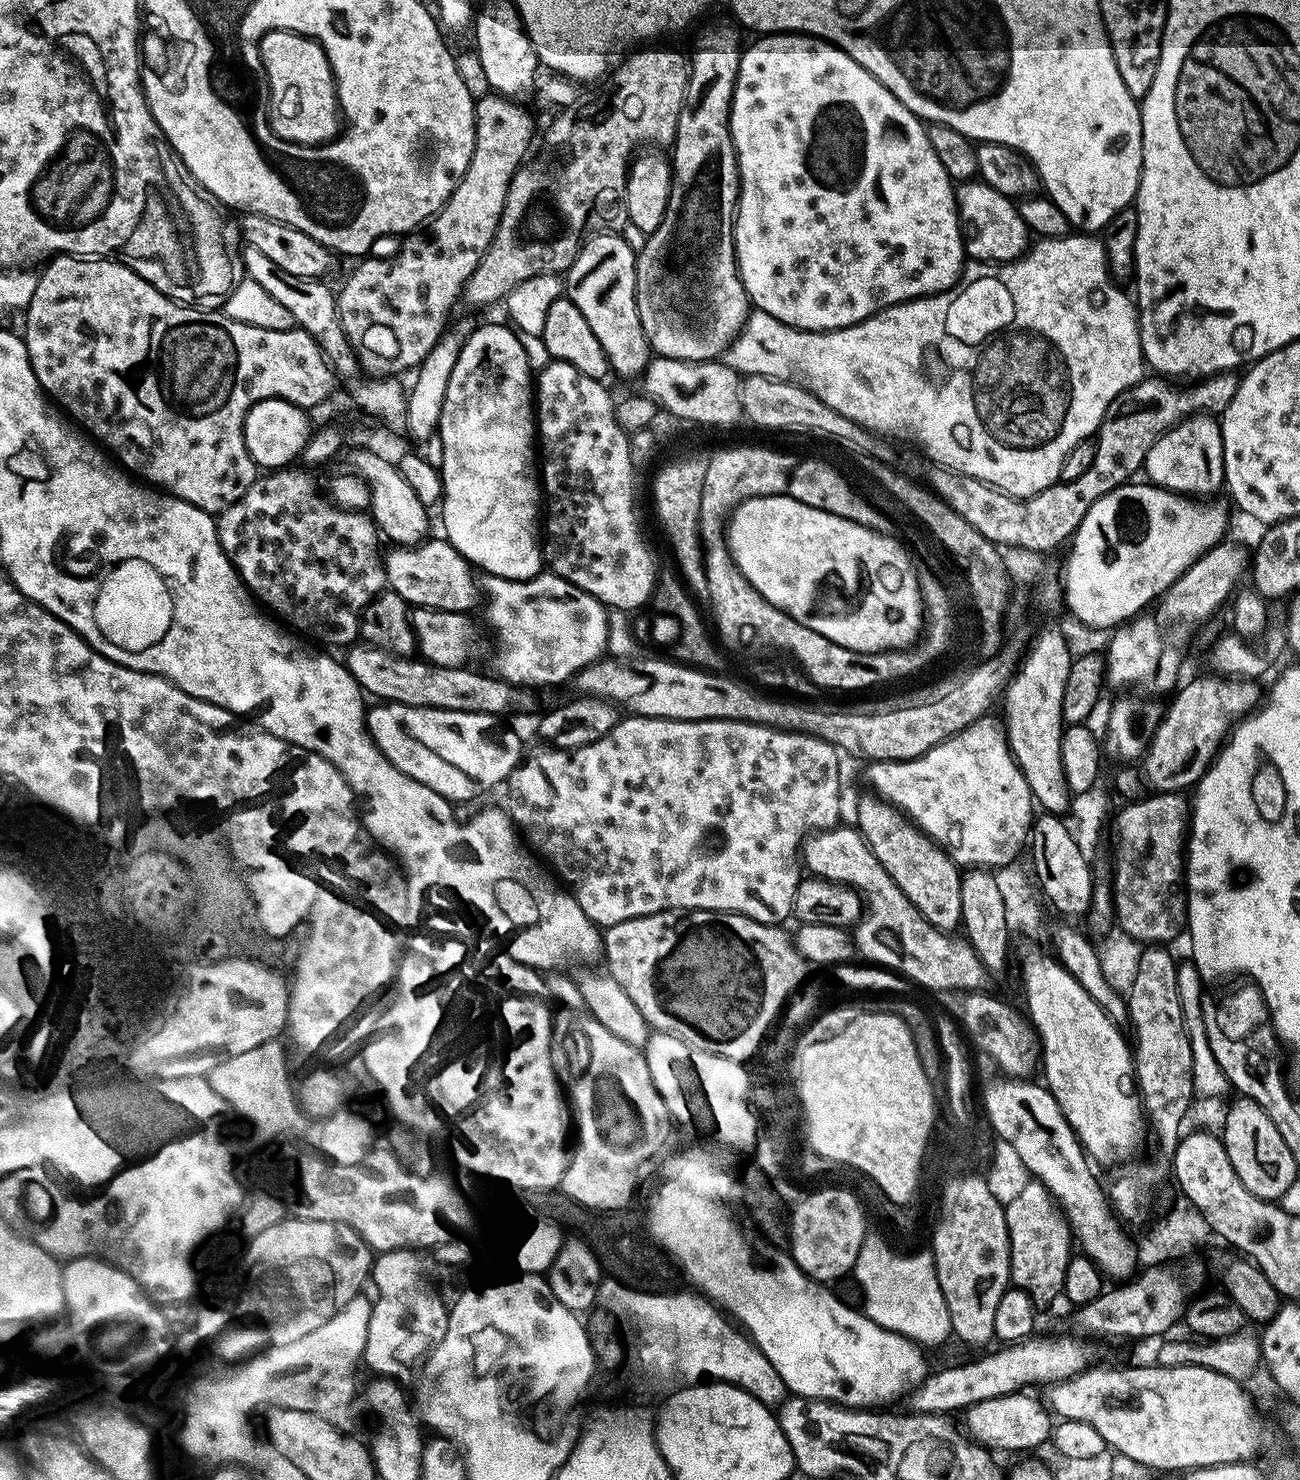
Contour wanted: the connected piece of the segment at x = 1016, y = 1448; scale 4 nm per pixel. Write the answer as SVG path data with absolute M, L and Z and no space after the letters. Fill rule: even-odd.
M1025 1391L1011 1392L998 1398L986 1398L963 1409L963 1431L967 1439L980 1447L1000 1452L1028 1452L1039 1444L1047 1445L1050 1440L1050 1412L1043 1403L1028 1396ZM997 1448L997 1449L996 1449Z

